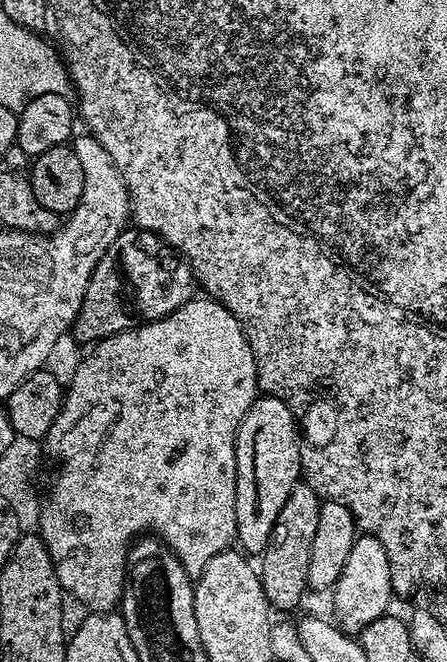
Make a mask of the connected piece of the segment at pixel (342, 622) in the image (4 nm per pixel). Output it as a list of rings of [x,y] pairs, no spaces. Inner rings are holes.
[[[357,535],[350,550],[350,558],[346,558],[346,566],[342,566],[342,574],[331,596],[336,603],[335,623],[349,634],[359,634],[366,626],[370,626],[370,622],[386,615],[389,611],[388,603],[394,600],[394,593],[390,562],[386,558],[382,542],[378,542],[376,536]]]

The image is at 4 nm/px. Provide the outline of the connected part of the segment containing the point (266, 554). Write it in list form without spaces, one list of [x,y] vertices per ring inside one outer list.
[[[295,484],[286,498],[286,503],[282,505],[282,514],[278,514],[278,522],[274,522],[270,542],[259,557],[258,571],[262,590],[268,599],[269,609],[277,613],[280,611],[280,614],[292,614],[290,612],[303,602],[304,592],[309,591],[310,550],[318,527],[318,510],[321,503],[321,496],[309,484]]]

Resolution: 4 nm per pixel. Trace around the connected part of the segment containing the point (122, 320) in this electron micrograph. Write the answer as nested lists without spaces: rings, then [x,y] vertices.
[[[125,227],[94,266],[70,336],[80,344],[95,345],[97,340],[105,340],[127,328],[170,315],[187,300],[193,299],[195,292],[192,291],[197,288],[192,267],[161,236],[144,228]]]

